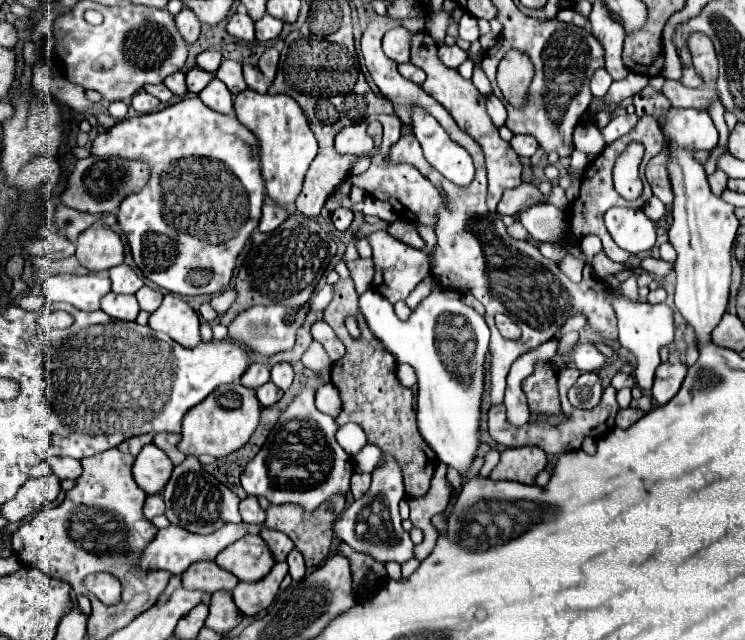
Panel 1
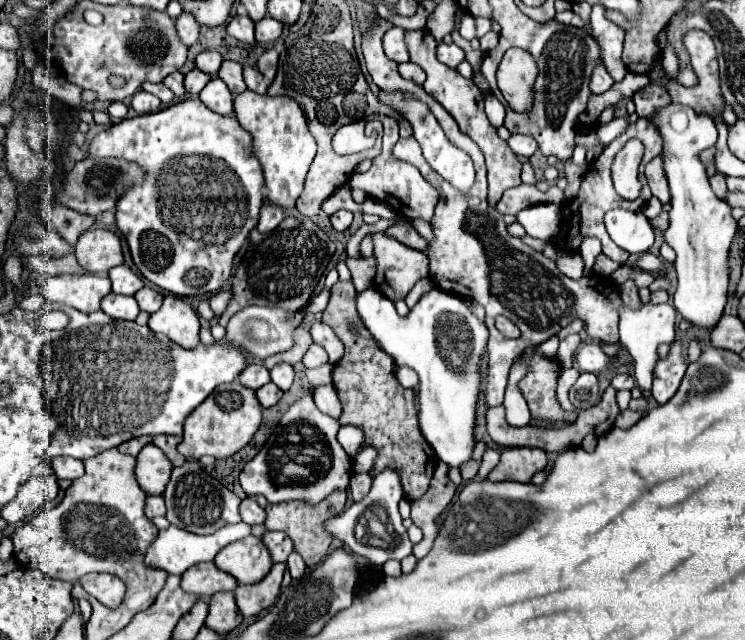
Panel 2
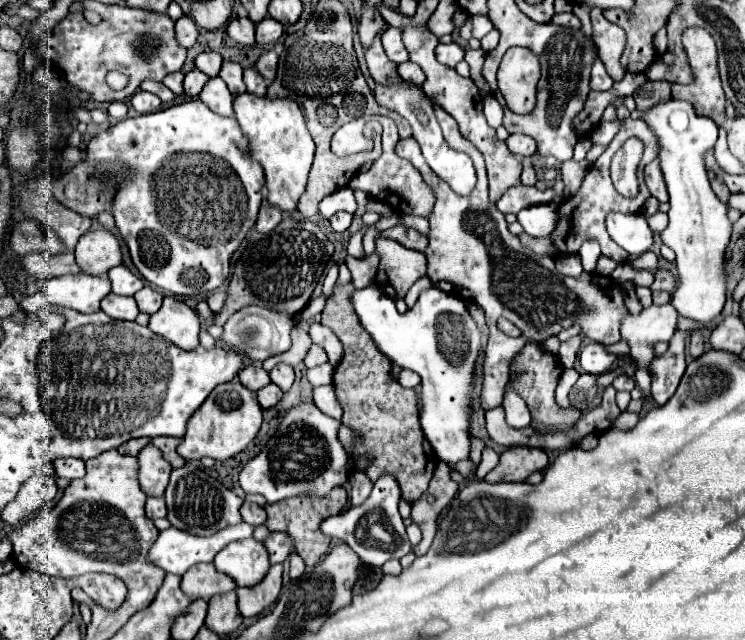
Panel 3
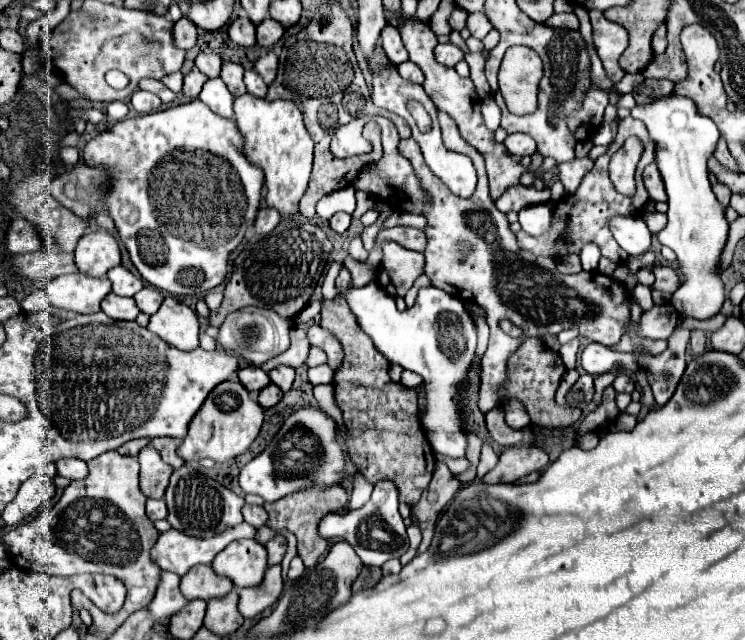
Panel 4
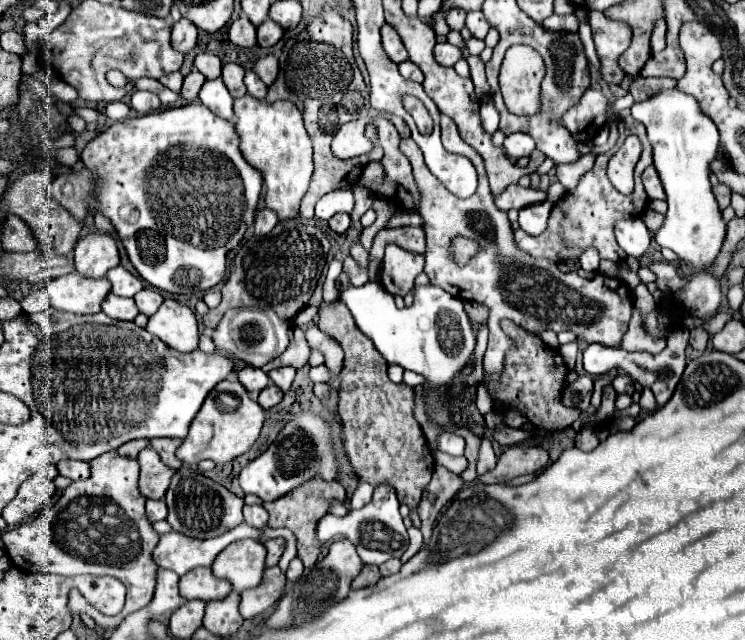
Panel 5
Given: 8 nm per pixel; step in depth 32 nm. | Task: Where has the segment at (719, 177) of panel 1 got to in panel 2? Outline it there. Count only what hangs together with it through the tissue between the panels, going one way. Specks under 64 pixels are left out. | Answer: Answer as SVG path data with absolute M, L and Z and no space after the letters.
M716 172L712 178L710 178L710 186L714 190L714 194L718 198L724 198L726 196L726 176L722 172Z

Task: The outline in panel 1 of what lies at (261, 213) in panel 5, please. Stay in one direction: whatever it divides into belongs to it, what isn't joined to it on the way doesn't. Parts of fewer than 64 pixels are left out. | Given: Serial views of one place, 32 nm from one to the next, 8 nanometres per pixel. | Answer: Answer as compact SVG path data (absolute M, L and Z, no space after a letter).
M266 202L264 208L262 208L262 220L260 220L260 232L272 232L276 230L290 214L276 202Z

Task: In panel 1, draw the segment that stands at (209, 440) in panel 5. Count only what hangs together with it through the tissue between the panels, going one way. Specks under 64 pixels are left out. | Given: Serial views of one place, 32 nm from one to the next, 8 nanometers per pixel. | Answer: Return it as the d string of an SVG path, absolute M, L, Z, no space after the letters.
M240 382L224 384L204 400L204 404L196 404L196 408L190 408L184 414L182 420L182 440L178 442L178 448L188 456L200 456L200 454L212 454L216 458L224 458L232 454L234 450L242 448L248 438L252 436L254 428L260 420L260 402L254 394L254 390L244 388Z

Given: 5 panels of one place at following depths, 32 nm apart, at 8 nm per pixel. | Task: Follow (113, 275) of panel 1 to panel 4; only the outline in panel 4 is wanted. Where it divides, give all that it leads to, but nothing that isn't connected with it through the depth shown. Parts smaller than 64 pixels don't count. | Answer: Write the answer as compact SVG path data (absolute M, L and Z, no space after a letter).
M116 266L108 270L108 278L112 282L112 292L118 296L134 296L138 290L144 288L144 282L124 266Z

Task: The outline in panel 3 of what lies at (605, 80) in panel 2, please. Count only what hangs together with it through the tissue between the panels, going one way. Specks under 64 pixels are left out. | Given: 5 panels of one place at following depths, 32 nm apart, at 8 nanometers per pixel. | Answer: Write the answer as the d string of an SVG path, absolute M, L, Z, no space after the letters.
M600 60L594 62L592 66L592 80L590 80L590 88L596 90L596 92L604 92L604 90L610 90L614 84L614 80L608 76L604 64Z

